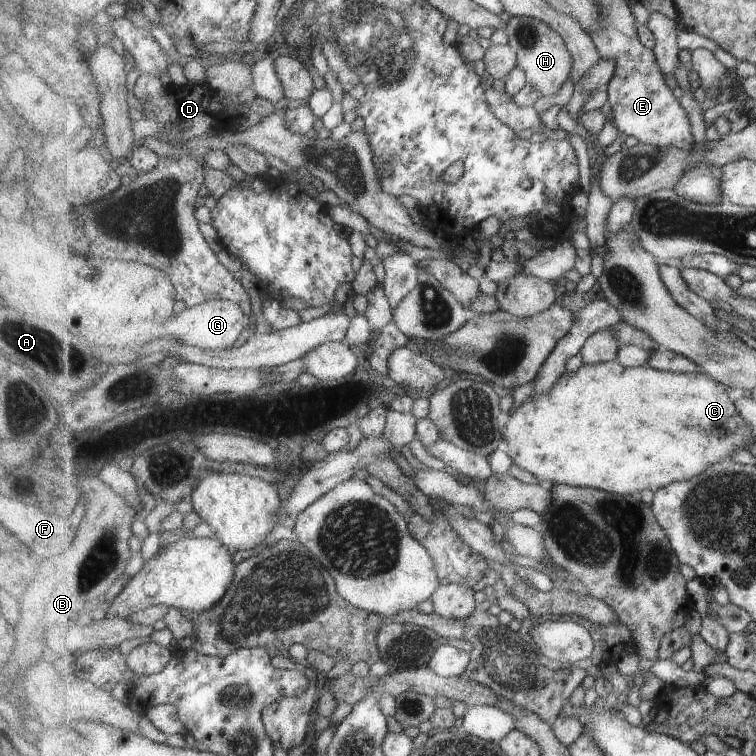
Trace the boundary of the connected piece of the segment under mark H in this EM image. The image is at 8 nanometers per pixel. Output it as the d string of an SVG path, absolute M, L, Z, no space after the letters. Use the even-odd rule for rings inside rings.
M515 16L509 19L505 26L505 33L508 36L509 46L513 47L515 54L518 56L518 67L527 75L527 82L535 90L539 90L543 96L554 96L555 93L565 84L567 79L571 79L572 68L574 65L573 55L567 46L566 39L547 22L535 17Z

